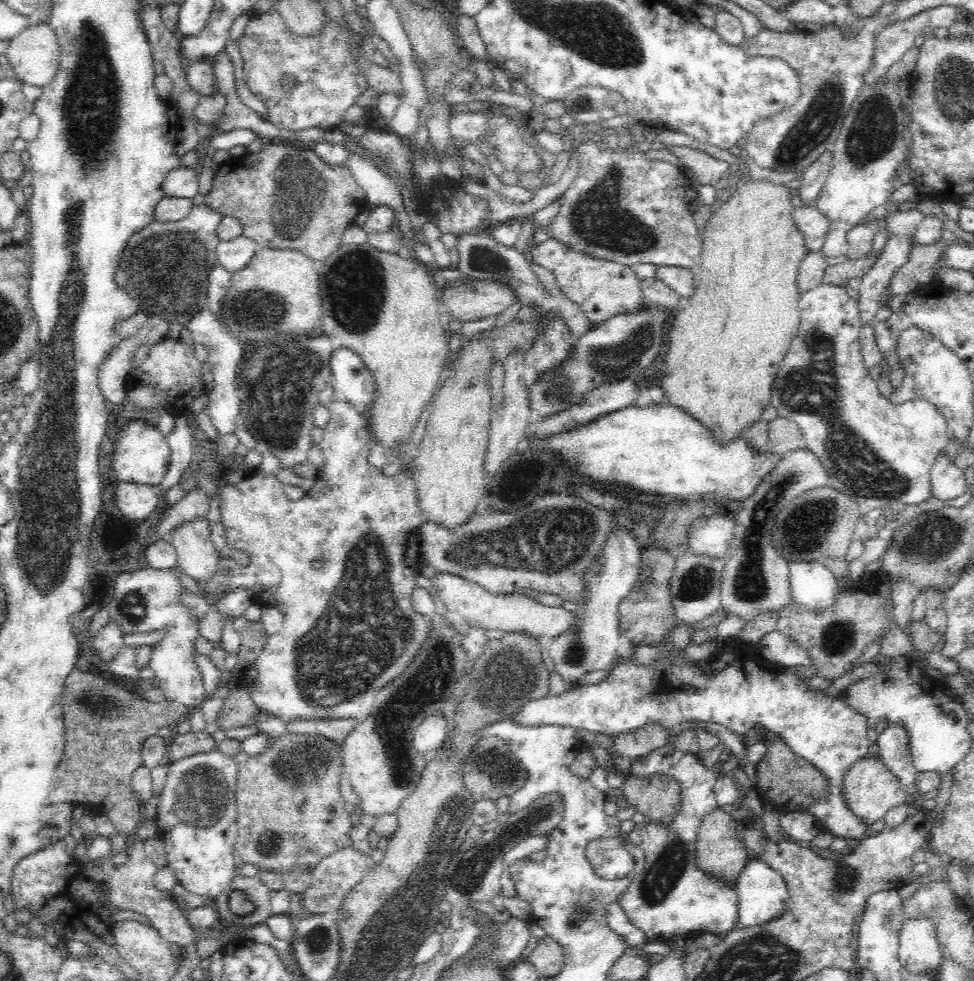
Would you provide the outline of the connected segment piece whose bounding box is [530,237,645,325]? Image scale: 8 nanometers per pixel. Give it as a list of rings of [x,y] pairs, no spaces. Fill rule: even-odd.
[[[554,237],[533,246],[530,252],[536,264],[554,272],[562,294],[581,306],[592,325],[616,315],[630,314],[645,308],[640,281],[629,266],[572,250]]]

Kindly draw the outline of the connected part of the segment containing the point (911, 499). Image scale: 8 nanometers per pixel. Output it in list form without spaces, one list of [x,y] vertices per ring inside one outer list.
[[[819,284],[801,294],[799,307],[800,322],[796,334],[772,386],[770,402],[776,408],[777,416],[798,424],[804,448],[812,451],[827,470],[826,486],[855,500],[864,500],[868,508],[918,505],[932,498],[931,466],[949,440],[945,416],[927,400],[915,398],[896,404],[880,394],[861,356],[859,334],[863,324],[859,306],[844,286]]]

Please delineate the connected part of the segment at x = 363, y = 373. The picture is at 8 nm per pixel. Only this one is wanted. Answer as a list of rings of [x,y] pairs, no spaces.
[[[335,347],[330,370],[334,375],[332,388],[335,394],[353,405],[359,413],[365,414],[370,410],[376,398],[376,385],[372,373],[357,354],[350,348]]]

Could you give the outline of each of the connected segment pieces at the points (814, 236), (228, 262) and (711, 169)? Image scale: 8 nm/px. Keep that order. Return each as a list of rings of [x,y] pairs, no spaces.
[[[797,205],[793,211],[793,219],[804,237],[806,250],[820,251],[823,248],[825,234],[828,230],[827,217],[814,207],[806,208]]]
[[[243,234],[232,240],[219,241],[216,249],[217,262],[232,274],[246,268],[246,265],[262,249]]]
[[[678,146],[664,147],[670,152],[673,152],[678,158],[684,160],[687,170],[691,169],[693,172],[695,184],[716,186],[720,178],[728,170],[728,163],[712,157],[705,151]]]

